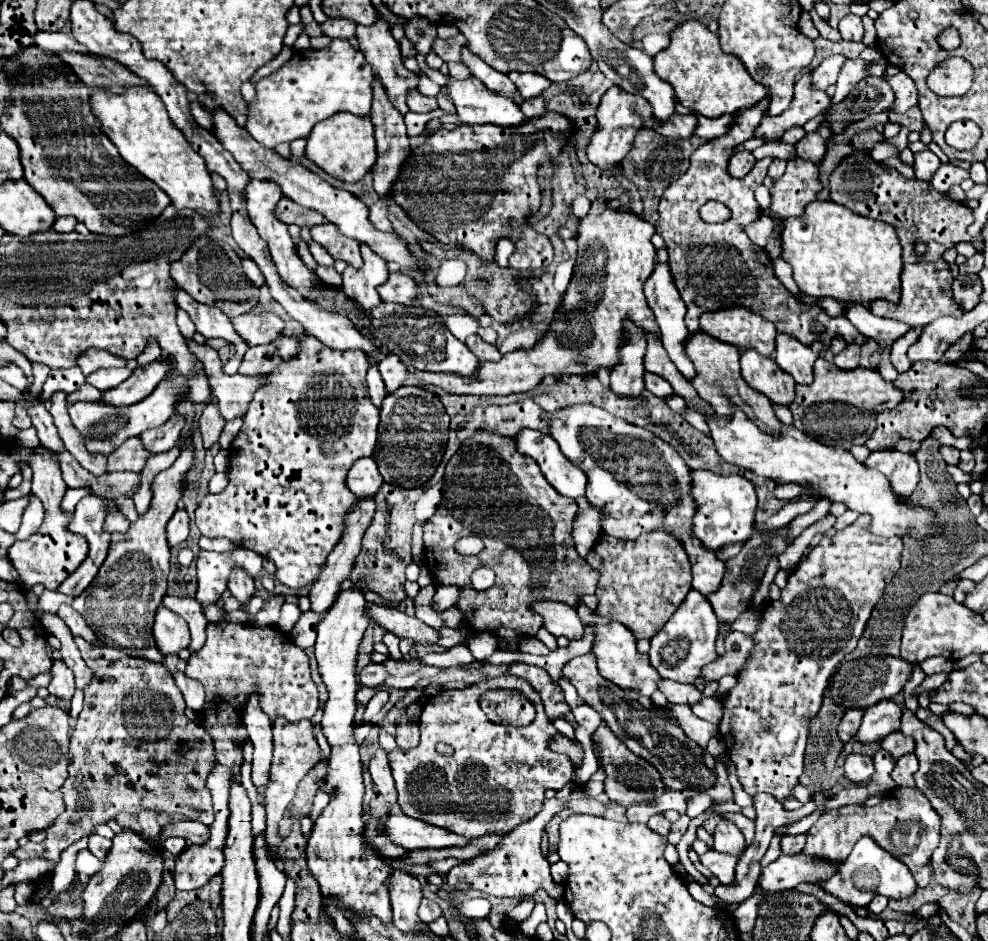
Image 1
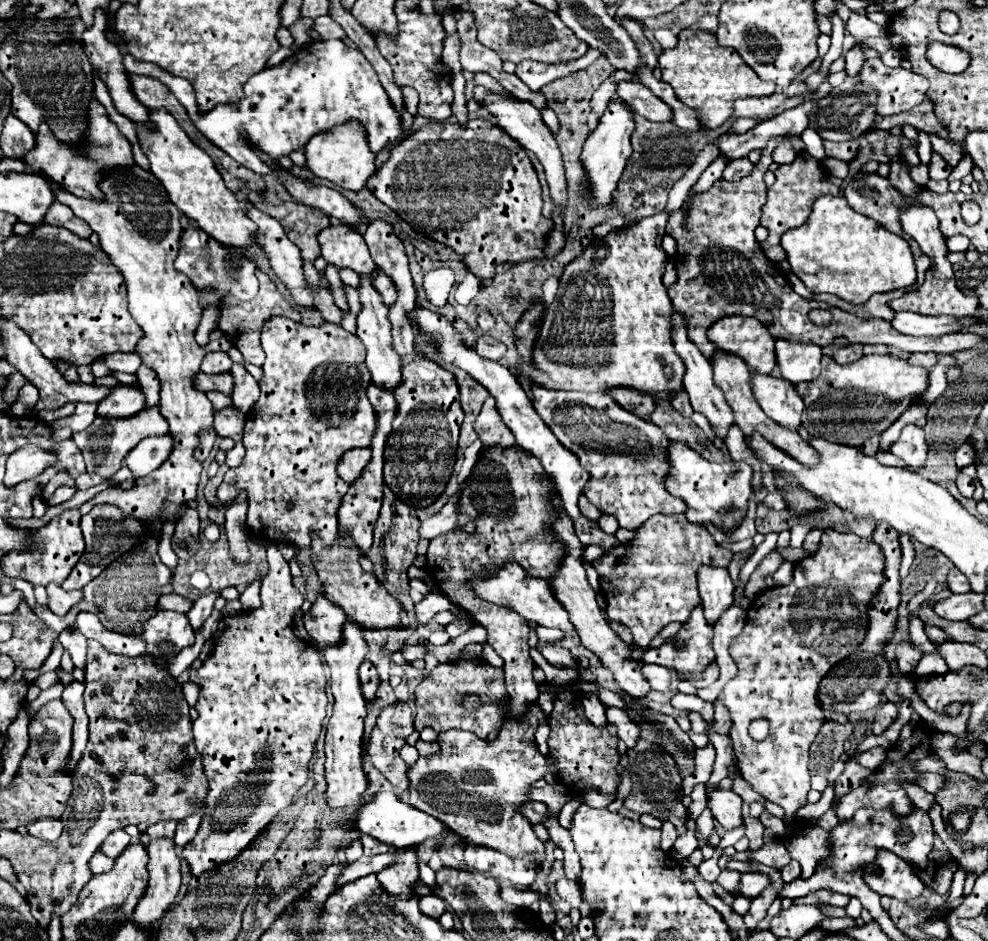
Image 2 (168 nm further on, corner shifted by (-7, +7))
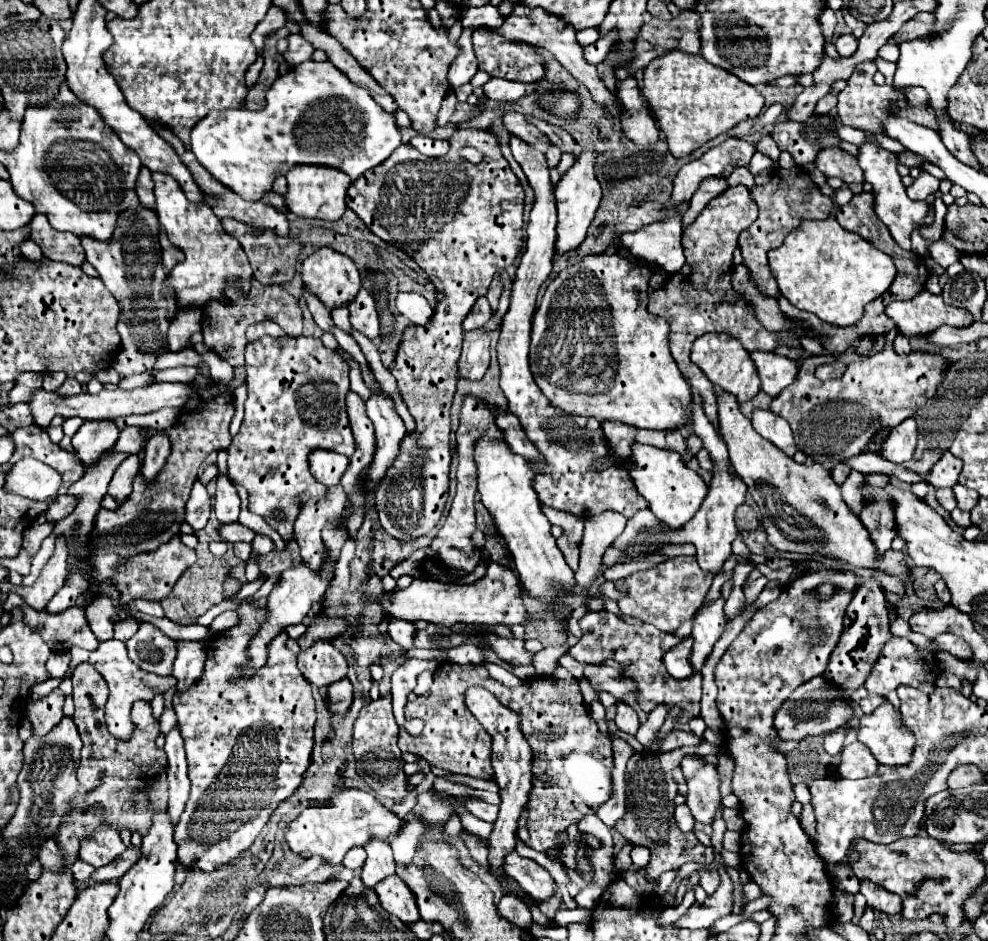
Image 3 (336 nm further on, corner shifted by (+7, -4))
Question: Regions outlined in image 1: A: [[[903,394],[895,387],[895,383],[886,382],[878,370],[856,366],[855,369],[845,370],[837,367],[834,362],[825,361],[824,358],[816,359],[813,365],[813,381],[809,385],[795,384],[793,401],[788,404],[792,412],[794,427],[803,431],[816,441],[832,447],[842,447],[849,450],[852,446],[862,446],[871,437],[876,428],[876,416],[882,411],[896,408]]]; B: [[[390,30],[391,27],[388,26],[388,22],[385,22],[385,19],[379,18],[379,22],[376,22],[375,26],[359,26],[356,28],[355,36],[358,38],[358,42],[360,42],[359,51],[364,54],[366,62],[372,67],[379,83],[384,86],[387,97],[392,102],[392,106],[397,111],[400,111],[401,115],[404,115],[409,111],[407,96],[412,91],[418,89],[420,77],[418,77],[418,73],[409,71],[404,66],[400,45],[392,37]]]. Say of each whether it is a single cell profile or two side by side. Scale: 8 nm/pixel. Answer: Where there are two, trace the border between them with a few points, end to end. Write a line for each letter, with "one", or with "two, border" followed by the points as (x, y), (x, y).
A: one
B: one

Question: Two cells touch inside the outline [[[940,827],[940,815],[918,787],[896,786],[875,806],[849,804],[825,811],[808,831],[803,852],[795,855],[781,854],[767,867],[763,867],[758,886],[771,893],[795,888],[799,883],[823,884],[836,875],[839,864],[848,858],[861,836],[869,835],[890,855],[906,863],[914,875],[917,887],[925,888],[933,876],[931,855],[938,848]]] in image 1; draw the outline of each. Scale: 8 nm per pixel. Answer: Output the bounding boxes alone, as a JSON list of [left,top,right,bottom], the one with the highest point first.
[[803,786,940,888],[758,853,839,892]]

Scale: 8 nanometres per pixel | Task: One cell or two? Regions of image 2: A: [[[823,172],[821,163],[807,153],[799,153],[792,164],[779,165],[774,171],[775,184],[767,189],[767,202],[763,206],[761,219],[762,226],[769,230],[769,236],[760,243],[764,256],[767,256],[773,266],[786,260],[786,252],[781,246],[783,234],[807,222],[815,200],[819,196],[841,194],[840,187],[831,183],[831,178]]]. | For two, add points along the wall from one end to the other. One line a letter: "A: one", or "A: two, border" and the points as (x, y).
A: one

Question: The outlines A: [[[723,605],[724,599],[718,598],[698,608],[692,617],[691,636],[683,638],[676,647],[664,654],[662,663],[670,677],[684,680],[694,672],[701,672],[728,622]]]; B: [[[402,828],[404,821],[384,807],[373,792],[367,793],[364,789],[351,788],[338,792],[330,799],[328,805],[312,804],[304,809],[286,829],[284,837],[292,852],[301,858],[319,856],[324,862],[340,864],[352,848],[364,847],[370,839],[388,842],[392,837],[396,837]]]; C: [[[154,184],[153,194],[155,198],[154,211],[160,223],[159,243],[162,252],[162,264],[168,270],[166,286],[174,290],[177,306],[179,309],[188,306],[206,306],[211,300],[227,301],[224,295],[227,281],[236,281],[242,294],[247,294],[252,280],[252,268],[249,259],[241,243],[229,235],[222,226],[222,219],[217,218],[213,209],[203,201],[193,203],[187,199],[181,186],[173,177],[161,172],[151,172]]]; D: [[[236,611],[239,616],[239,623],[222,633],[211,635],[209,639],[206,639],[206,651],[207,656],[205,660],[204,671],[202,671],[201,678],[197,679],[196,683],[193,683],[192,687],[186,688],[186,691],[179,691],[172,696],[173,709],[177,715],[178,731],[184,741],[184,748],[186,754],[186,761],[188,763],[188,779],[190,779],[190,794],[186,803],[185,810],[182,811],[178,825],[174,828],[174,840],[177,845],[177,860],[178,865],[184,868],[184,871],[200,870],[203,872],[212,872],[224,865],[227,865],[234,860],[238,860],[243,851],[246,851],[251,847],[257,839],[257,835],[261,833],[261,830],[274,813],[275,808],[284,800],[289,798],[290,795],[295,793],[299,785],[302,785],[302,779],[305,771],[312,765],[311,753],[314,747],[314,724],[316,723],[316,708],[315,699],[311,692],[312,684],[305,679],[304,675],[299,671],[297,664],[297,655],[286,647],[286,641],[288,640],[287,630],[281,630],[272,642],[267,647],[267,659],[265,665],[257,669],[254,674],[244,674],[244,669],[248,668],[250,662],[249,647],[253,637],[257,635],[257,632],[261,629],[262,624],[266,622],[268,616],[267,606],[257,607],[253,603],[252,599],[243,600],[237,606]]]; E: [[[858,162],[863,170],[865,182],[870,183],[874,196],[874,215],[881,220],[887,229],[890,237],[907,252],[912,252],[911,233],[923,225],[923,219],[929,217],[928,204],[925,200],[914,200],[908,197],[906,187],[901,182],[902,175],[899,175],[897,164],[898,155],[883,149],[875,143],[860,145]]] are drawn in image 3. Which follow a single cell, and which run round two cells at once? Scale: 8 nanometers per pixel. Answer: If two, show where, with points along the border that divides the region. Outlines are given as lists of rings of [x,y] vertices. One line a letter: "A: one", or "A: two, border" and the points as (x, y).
A: two, border (690, 637), (693, 641), (689, 653), (689, 661), (694, 671)
B: one
C: two, border (161, 231), (184, 255), (184, 258), (169, 271)
D: one
E: one

